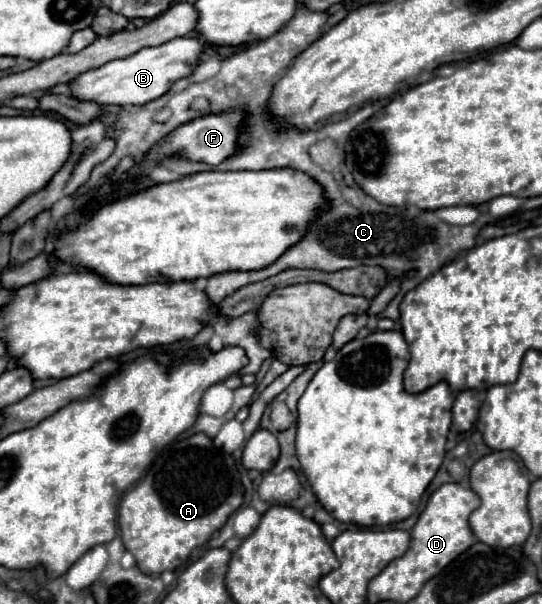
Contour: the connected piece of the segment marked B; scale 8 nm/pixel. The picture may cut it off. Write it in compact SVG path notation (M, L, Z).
M178 37L156 47L144 47L124 59L108 61L88 73L80 73L80 77L68 83L70 95L78 101L94 101L98 105L144 105L164 95L176 79L188 77L198 65L200 53L202 43L194 37Z

